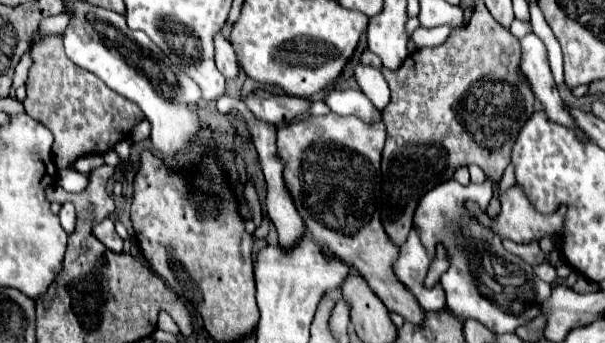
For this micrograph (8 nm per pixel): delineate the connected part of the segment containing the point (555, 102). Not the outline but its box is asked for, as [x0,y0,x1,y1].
[521,33,587,141]

